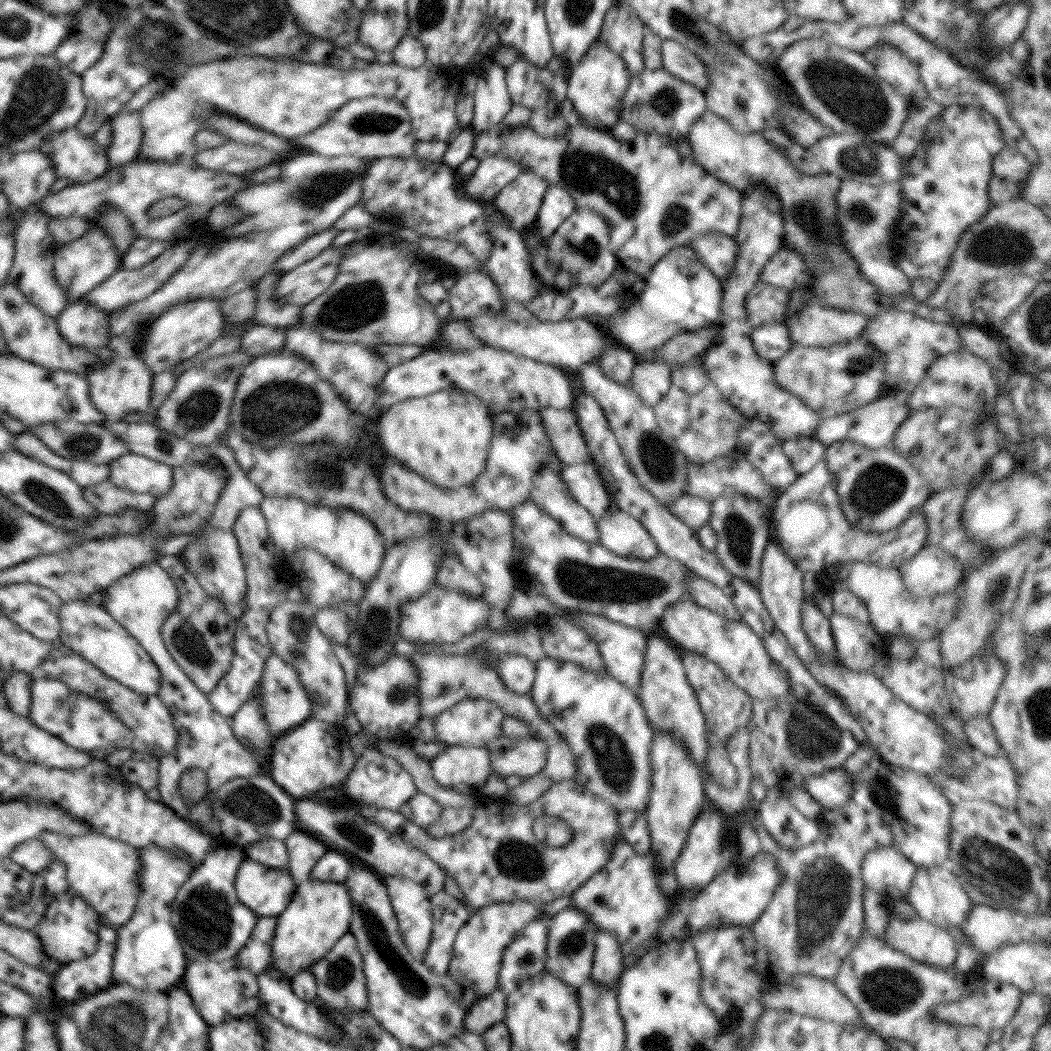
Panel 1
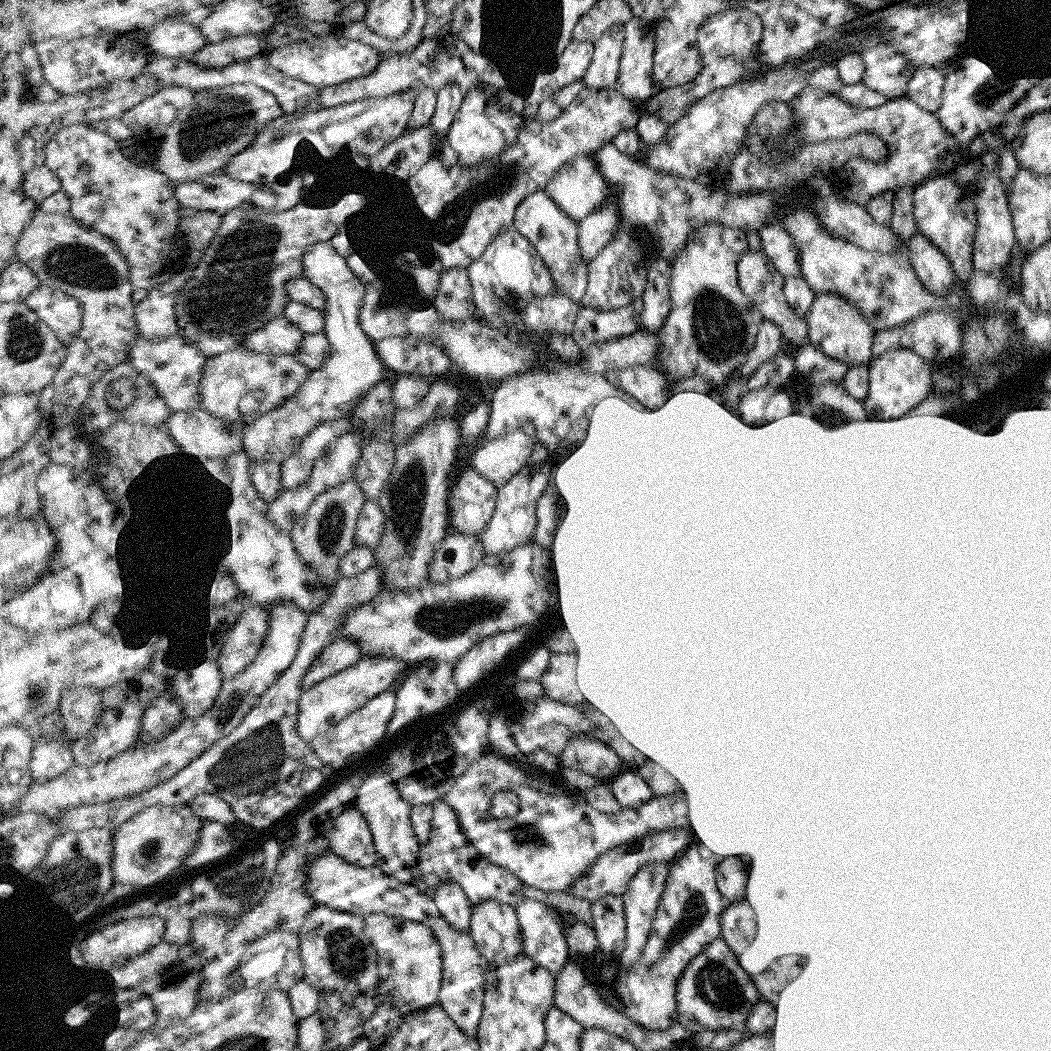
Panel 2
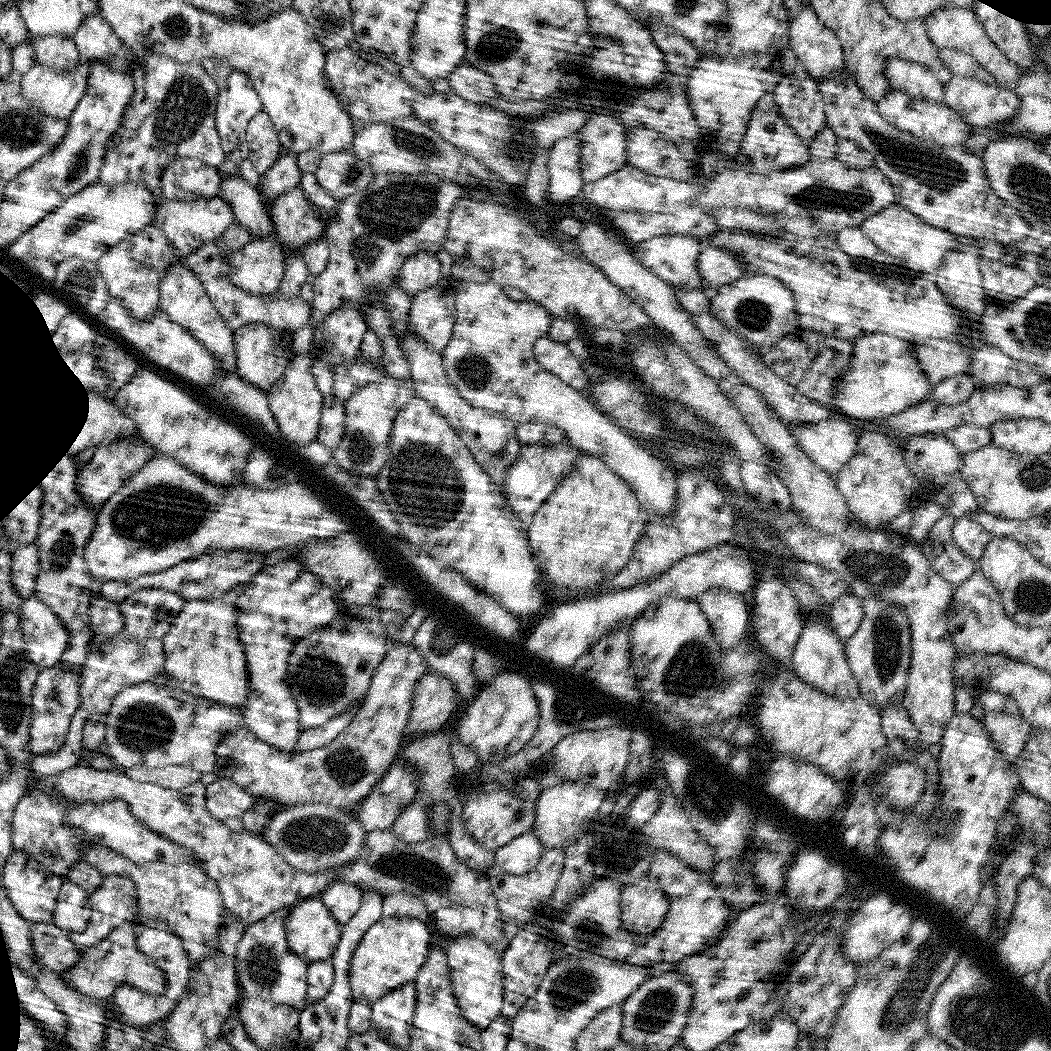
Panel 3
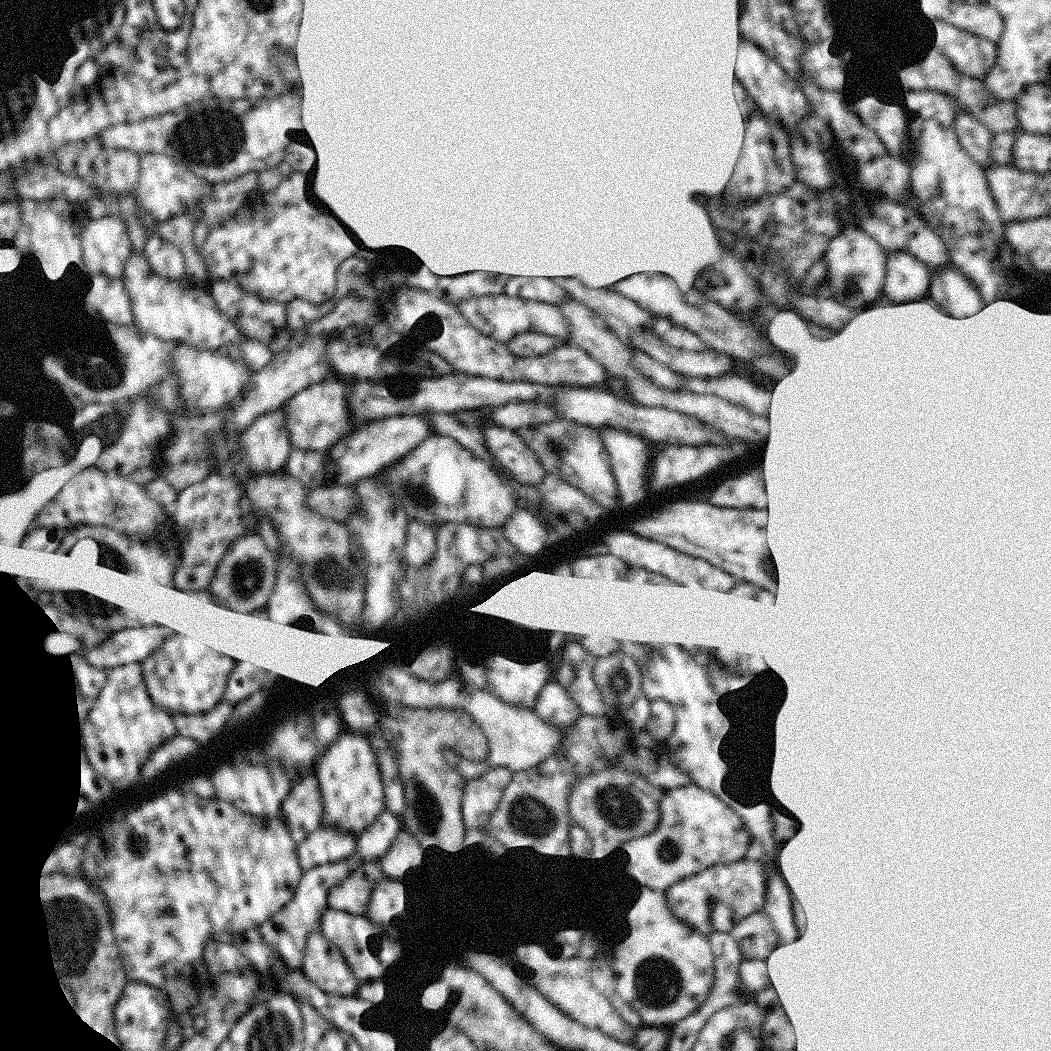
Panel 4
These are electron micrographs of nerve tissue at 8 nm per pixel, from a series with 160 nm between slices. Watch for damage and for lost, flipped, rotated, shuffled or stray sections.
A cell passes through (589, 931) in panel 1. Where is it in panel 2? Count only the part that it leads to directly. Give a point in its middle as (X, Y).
(496, 927)

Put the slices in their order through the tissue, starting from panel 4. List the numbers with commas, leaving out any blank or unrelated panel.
4, 3, 1, 2

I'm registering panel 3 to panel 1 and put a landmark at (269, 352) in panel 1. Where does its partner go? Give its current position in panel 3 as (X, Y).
(412, 411)

